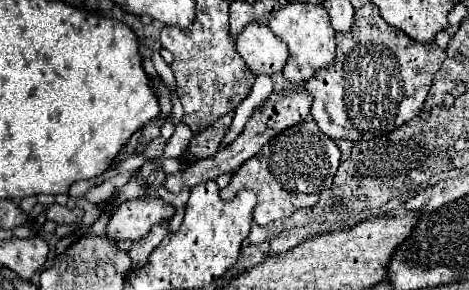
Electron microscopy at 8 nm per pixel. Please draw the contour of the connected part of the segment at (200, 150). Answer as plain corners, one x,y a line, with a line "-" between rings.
231,113
231,115
221,117
217,123
209,125
205,131
201,131
201,133
193,135
193,139
191,139
191,143
189,143
189,149
187,149
189,159
187,159
187,157
183,157
183,161
191,163
191,157
193,157
193,159
213,157
213,155
215,155
215,151
217,151
217,149
219,149
219,145
221,145
223,135
225,135
225,133
227,133
227,129
229,129
231,119
233,119
233,113

